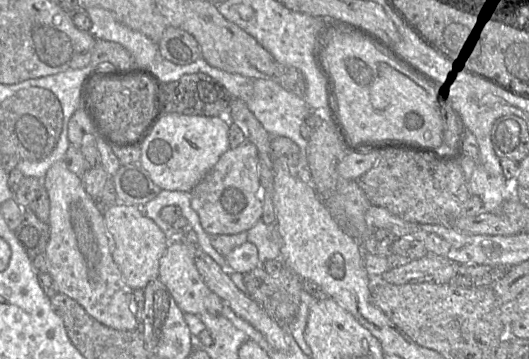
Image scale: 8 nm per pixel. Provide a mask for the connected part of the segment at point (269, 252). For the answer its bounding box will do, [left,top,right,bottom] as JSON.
[247,219,282,265]

